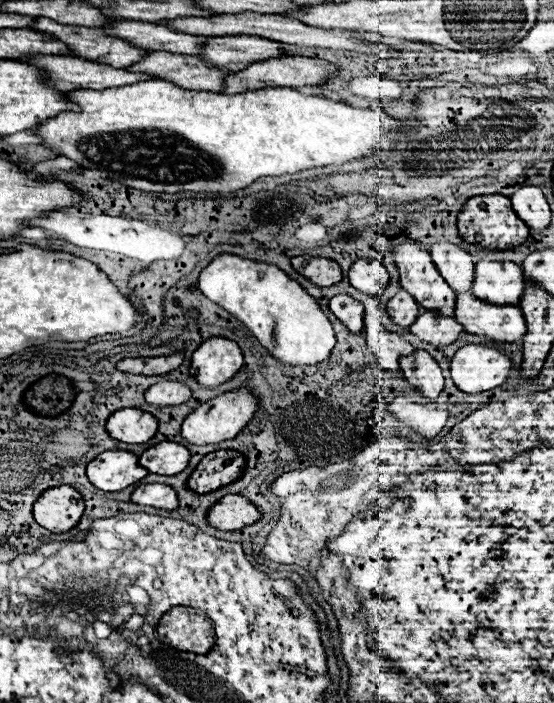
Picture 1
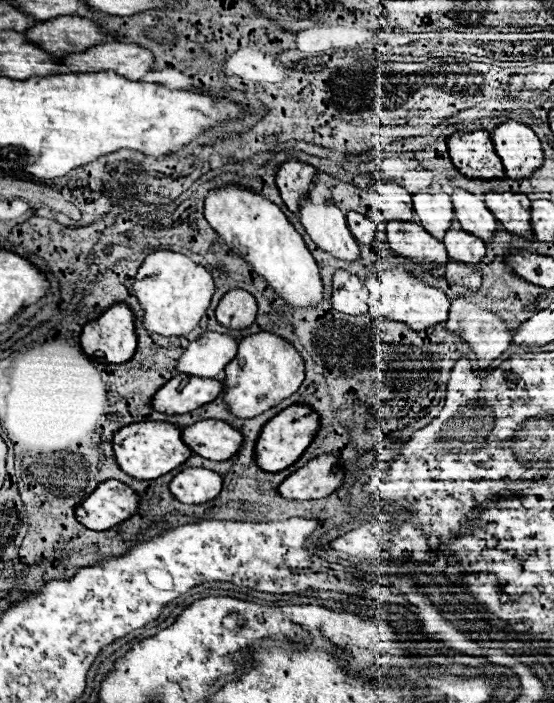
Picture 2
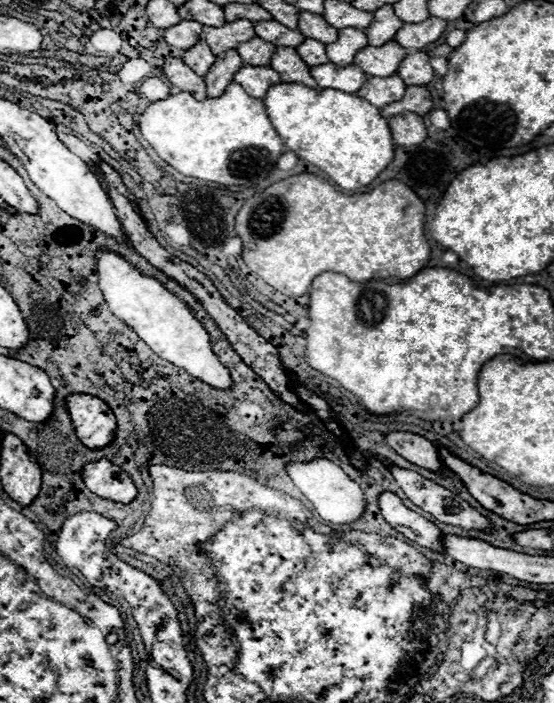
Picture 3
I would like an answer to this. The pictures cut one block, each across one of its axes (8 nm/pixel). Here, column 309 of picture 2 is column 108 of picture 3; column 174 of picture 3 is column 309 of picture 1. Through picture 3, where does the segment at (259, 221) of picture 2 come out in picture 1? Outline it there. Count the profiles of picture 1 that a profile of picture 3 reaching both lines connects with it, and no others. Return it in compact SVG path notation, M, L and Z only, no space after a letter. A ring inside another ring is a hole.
M220 254L202 270L198 286L208 300L240 320L260 346L282 364L316 366L328 360L336 344L332 324L322 314L316 300L272 264Z

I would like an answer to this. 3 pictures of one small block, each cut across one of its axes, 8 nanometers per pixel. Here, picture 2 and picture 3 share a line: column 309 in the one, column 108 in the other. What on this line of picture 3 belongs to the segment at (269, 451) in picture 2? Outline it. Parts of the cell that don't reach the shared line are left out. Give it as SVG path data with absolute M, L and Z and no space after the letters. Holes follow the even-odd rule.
M74 394L66 398L68 412L76 436L86 444L86 448L106 448L116 434L116 416L104 400L86 394Z

